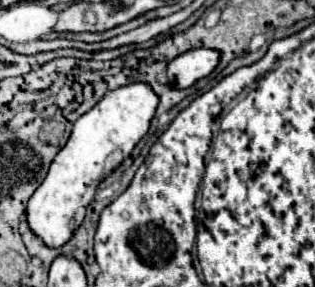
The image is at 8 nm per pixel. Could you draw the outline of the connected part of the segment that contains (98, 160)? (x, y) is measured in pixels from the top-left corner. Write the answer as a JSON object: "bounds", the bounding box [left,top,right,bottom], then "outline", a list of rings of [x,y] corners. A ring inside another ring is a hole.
{"bounds":[26,83,158,247],"outline":[[[132,83],[132,85],[126,85],[126,87],[118,87],[114,91],[110,91],[108,95],[104,95],[88,113],[84,113],[76,123],[74,123],[74,129],[72,129],[72,135],[68,137],[66,145],[58,151],[58,155],[54,157],[50,169],[48,169],[48,175],[46,179],[42,181],[42,185],[34,191],[34,195],[30,197],[28,201],[28,209],[26,209],[26,219],[28,219],[28,225],[30,229],[48,245],[48,247],[60,247],[64,245],[72,233],[78,229],[78,225],[82,223],[84,219],[84,213],[86,213],[86,207],[88,203],[94,199],[94,193],[96,193],[96,187],[100,185],[100,181],[104,181],[106,177],[106,171],[104,171],[104,165],[106,165],[106,159],[114,153],[114,151],[120,151],[122,157],[128,157],[134,149],[134,145],[146,135],[148,131],[148,125],[154,117],[154,111],[156,111],[156,105],[158,105],[158,97],[154,95],[154,91],[150,89],[150,85],[146,83]]]}

